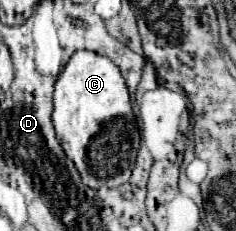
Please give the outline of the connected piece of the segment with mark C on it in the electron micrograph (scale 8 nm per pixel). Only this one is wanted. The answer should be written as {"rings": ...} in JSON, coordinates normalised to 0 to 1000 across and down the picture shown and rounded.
{"rings":[[[394,221],[309,229],[242,333],[225,446],[225,541],[284,680],[309,680],[301,662],[352,662],[369,680],[369,740],[445,810],[538,792],[572,723],[597,584],[504,290],[462,247]]]}

